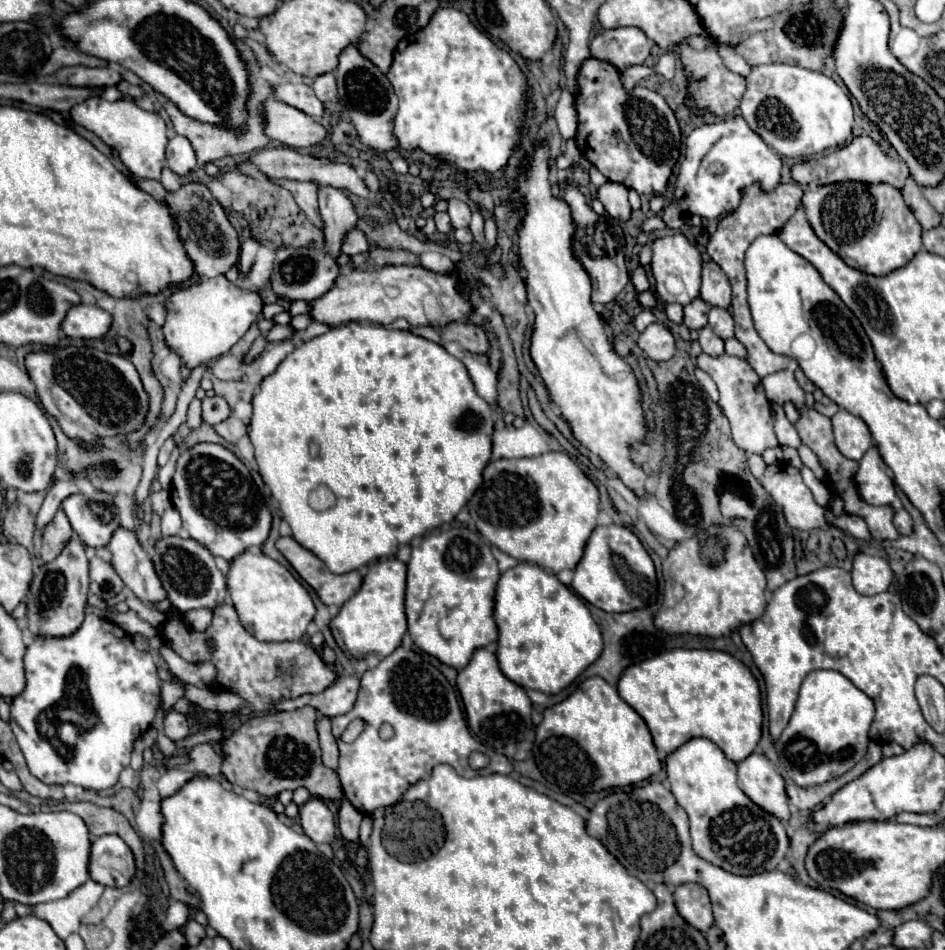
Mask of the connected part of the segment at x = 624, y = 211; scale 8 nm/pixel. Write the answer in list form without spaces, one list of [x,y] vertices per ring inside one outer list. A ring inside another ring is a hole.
[[[606,182],[604,186],[598,188],[598,200],[604,204],[606,212],[620,220],[626,222],[630,218],[630,204],[628,204],[628,188],[624,188],[622,184],[612,184]]]

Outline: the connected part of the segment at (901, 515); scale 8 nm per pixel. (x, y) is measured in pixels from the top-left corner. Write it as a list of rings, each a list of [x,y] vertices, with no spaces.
[[[904,508],[894,510],[894,526],[896,526],[896,530],[898,530],[900,534],[912,532],[912,518],[910,518],[910,514],[908,514]]]

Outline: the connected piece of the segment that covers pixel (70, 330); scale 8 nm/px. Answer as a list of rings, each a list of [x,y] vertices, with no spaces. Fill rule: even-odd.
[[[76,304],[62,320],[62,330],[70,338],[102,338],[112,316],[96,304]]]

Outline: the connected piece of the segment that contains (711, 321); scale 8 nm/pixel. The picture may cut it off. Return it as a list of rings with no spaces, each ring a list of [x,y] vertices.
[[[712,308],[708,314],[708,326],[714,330],[716,336],[728,340],[734,336],[734,320],[732,314],[724,308]]]

